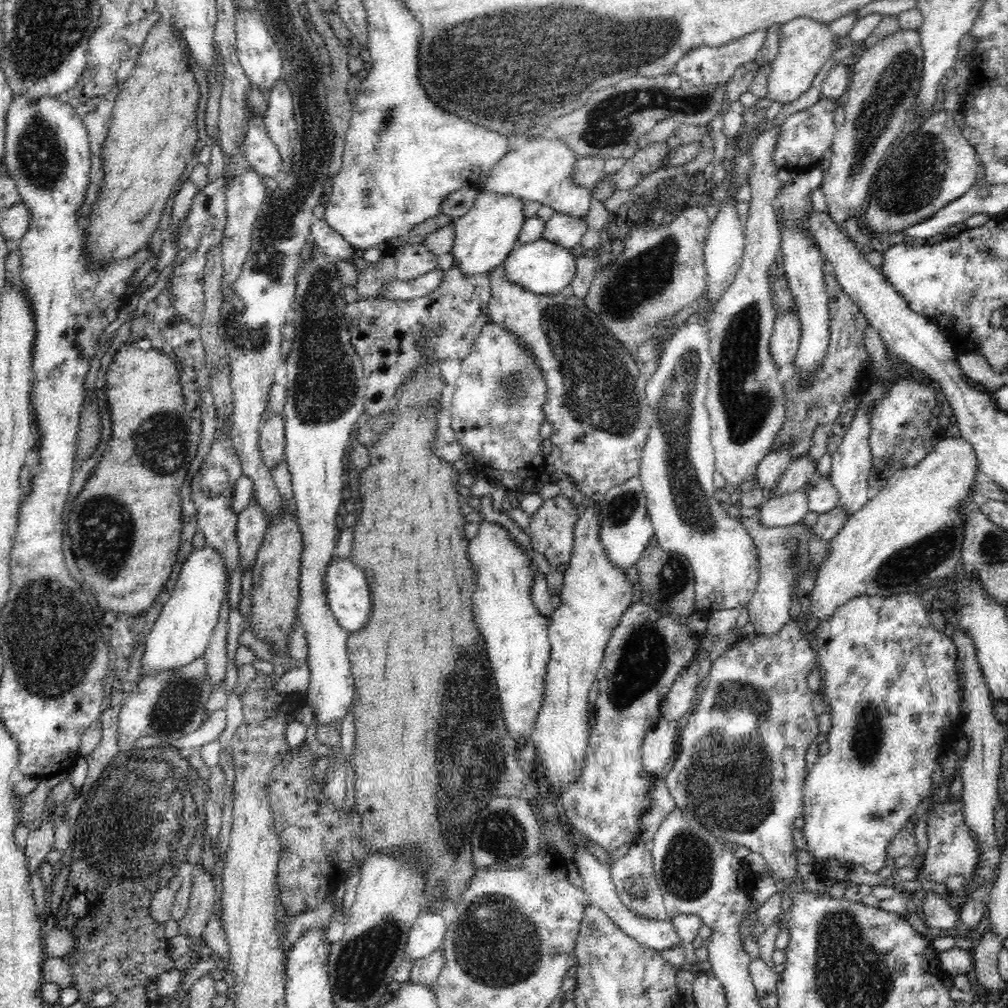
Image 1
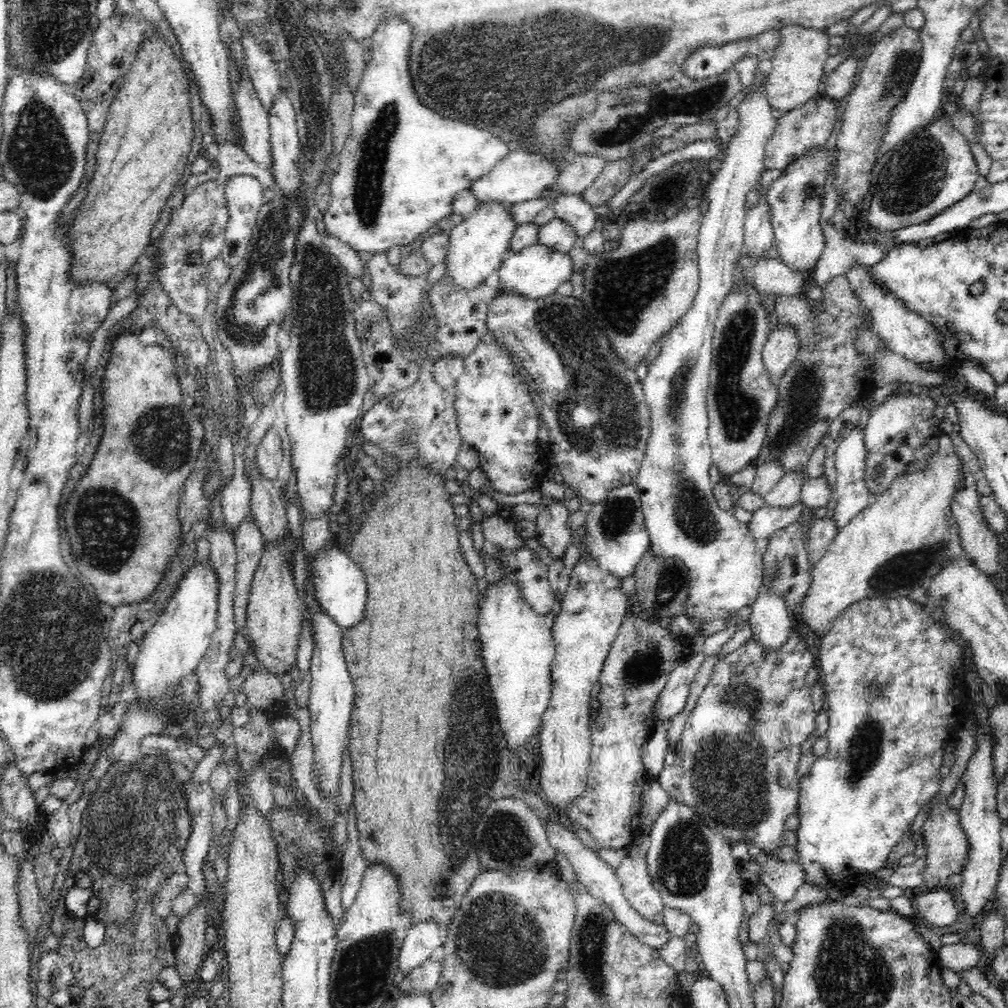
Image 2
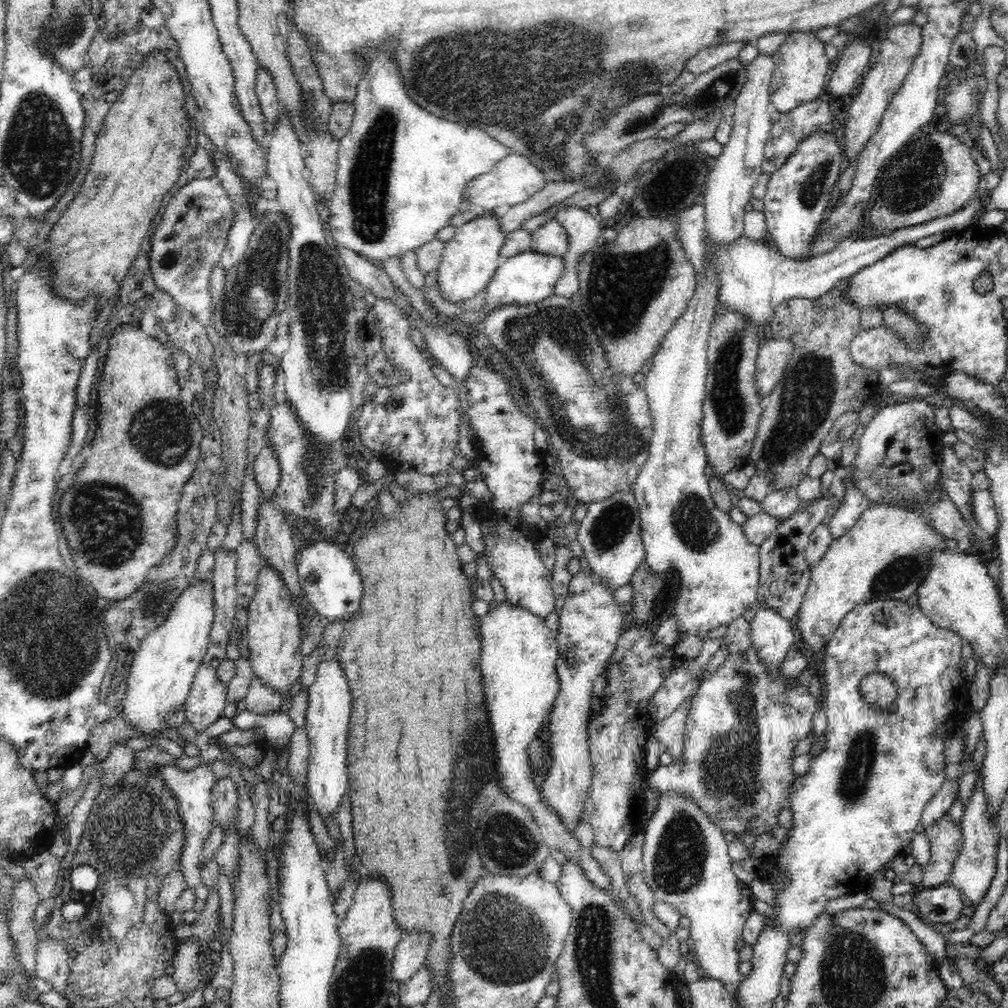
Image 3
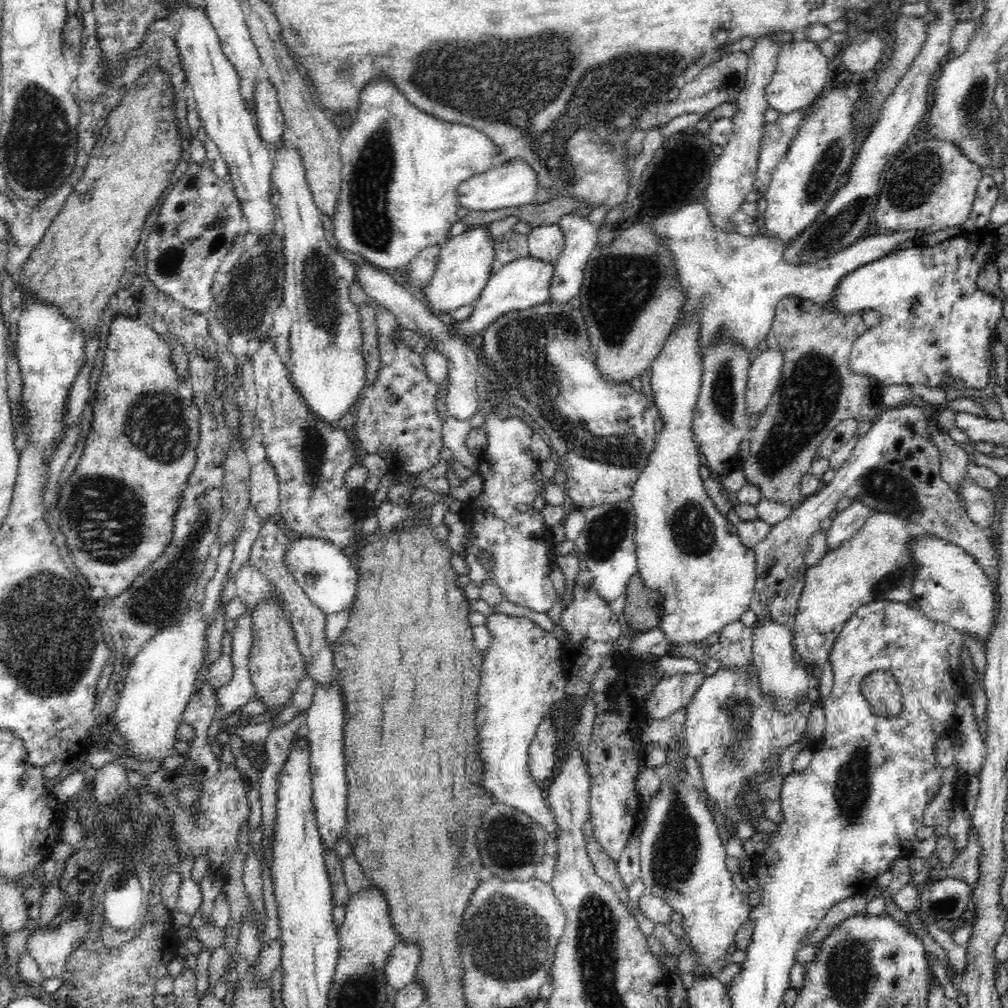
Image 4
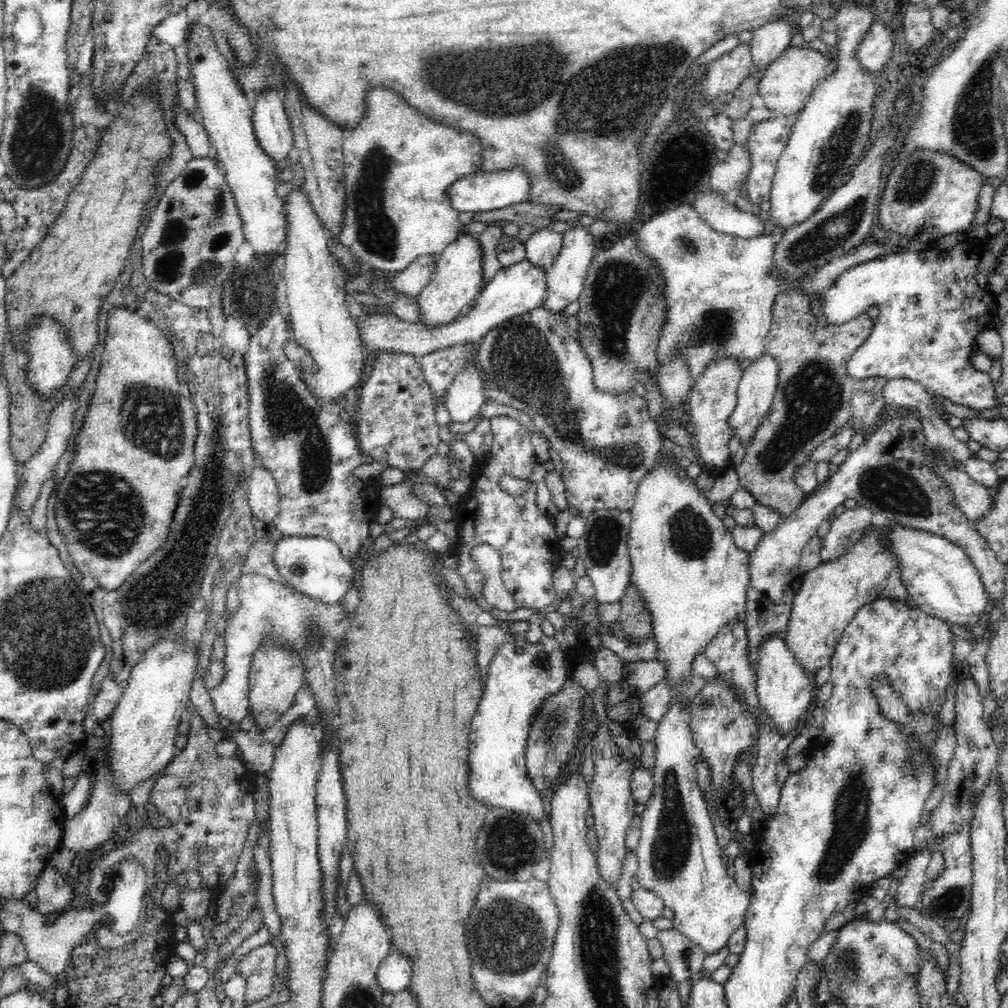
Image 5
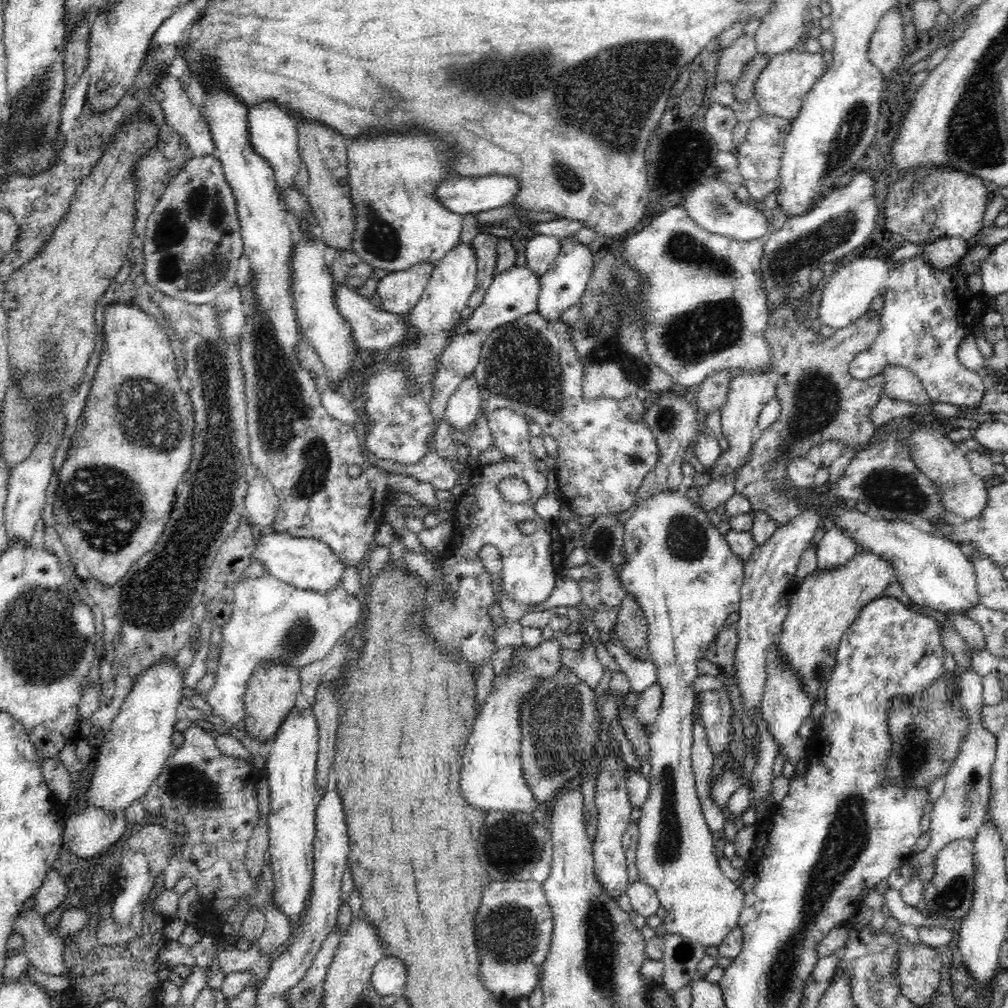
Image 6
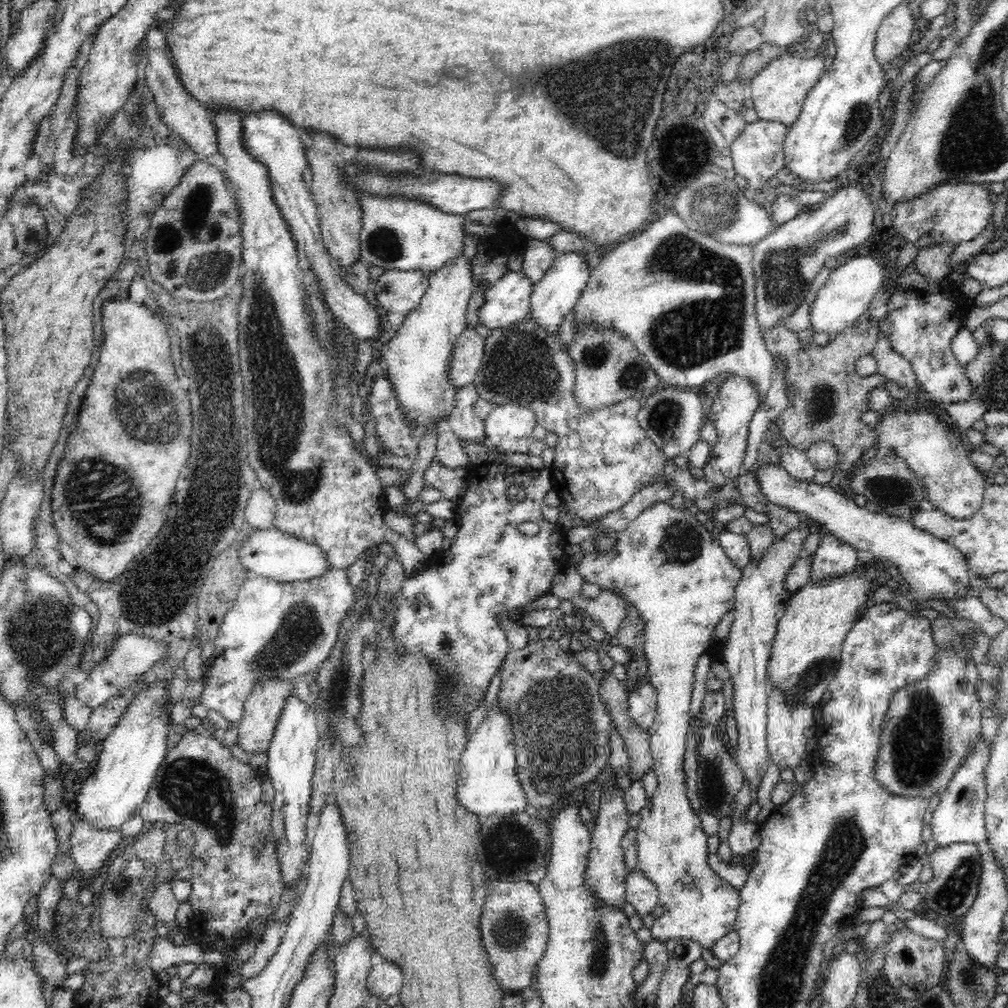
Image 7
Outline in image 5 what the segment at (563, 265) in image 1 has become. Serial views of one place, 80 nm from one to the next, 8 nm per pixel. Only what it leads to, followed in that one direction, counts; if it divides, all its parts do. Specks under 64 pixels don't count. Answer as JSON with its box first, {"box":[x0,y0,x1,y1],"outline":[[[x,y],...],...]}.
{"box":[355,258,545,358],"outline":[[[524,258],[512,266],[500,269],[479,292],[478,300],[470,308],[470,312],[467,315],[458,316],[448,324],[427,327],[420,322],[411,323],[400,320],[394,313],[380,313],[378,310],[366,313],[364,308],[360,316],[356,316],[355,321],[361,334],[363,348],[368,352],[374,352],[377,356],[382,352],[394,351],[398,354],[410,354],[421,358],[425,354],[456,346],[456,344],[479,343],[486,332],[490,332],[502,322],[542,306],[545,294],[545,270],[534,266]]]}

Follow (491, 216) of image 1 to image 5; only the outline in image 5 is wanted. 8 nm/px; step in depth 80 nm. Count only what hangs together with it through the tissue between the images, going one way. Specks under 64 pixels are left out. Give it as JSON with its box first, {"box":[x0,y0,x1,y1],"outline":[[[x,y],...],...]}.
{"box":[417,233,482,327],"outline":[[[463,233],[452,244],[448,244],[437,257],[430,282],[417,297],[421,323],[427,327],[436,327],[454,321],[464,306],[468,306],[482,290],[482,251],[477,238]]]}

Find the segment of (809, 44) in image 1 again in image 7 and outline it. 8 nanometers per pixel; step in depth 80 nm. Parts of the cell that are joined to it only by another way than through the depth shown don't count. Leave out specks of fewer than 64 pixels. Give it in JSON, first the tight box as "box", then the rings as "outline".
{"box":[749,52,826,129],"outline":[[[803,52],[801,56],[784,53],[777,57],[754,76],[749,84],[749,97],[760,121],[773,121],[786,125],[788,129],[798,121],[810,90],[819,82],[826,72],[822,54]]]}

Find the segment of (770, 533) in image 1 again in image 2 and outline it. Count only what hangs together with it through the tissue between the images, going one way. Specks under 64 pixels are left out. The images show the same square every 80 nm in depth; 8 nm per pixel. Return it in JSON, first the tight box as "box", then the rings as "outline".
{"box":[748,586,793,652],"outline":[[[764,586],[756,597],[748,621],[752,630],[751,639],[761,644],[766,652],[782,648],[782,644],[790,638],[793,627],[786,601]]]}

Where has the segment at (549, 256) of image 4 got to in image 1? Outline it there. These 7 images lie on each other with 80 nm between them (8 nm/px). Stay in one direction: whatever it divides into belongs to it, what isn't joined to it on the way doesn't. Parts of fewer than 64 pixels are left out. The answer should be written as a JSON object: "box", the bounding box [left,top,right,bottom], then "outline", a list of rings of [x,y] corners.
{"box":[541,212,586,249],"outline":[[[555,212],[545,222],[541,238],[562,248],[571,249],[576,244],[580,244],[580,238],[582,238],[586,229],[586,217],[570,217],[566,214]]]}

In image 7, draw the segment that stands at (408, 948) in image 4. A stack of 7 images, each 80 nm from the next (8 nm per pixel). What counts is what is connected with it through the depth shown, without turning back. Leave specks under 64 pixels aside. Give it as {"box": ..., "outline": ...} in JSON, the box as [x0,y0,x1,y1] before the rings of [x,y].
{"box":[366,960,403,1001],"outline":[[[389,960],[374,965],[367,976],[366,986],[372,996],[386,1001],[390,996],[399,994],[403,985],[400,967]]]}

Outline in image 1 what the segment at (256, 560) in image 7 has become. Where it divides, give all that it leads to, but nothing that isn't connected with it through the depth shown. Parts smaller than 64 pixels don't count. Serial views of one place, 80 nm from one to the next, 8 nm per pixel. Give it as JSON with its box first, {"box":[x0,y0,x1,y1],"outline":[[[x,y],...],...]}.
{"box":[324,556,372,633],"outline":[[[336,556],[326,568],[326,578],[324,578],[324,589],[328,607],[338,624],[348,633],[353,633],[361,629],[371,616],[372,596],[368,580],[362,569],[354,565],[350,558],[342,559]]]}

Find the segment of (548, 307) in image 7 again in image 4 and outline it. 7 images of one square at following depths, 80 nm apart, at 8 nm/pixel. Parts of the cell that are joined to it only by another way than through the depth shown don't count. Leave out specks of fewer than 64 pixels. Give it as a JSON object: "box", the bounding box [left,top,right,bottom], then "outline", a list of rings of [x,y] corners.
{"box":[549,213,600,304],"outline":[[[572,213],[560,217],[557,223],[563,230],[565,241],[560,256],[555,260],[555,267],[550,283],[549,301],[554,304],[566,304],[575,296],[579,296],[584,280],[584,268],[586,268],[590,254],[600,244],[598,238],[600,228],[599,225],[592,224],[588,217],[580,217]]]}

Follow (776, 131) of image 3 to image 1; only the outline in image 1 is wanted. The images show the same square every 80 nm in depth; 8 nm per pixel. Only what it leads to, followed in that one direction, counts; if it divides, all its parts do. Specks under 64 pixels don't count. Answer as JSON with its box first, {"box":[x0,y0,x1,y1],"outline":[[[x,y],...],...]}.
{"box":[771,99,837,172],"outline":[[[819,99],[814,106],[790,114],[784,120],[771,156],[771,162],[776,168],[796,172],[804,170],[806,165],[814,165],[820,161],[822,154],[833,144],[837,132],[834,123],[834,113],[837,109],[835,103],[832,99]]]}

